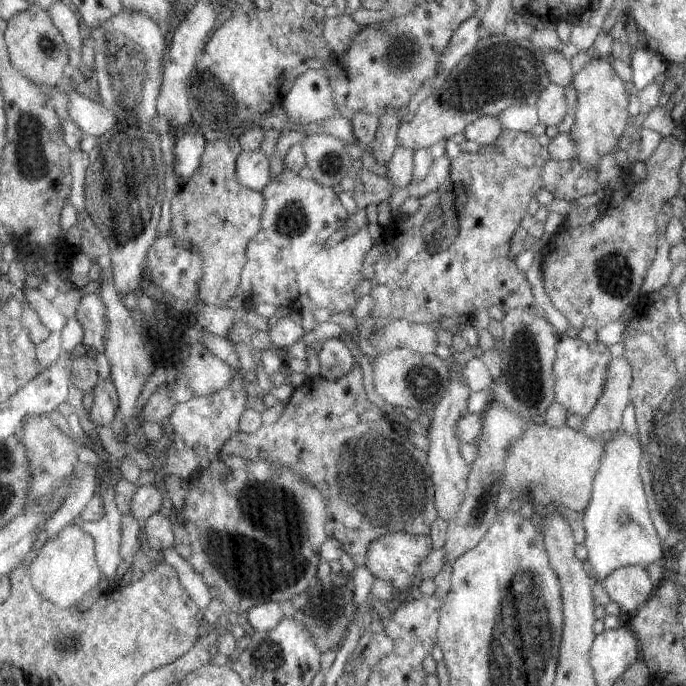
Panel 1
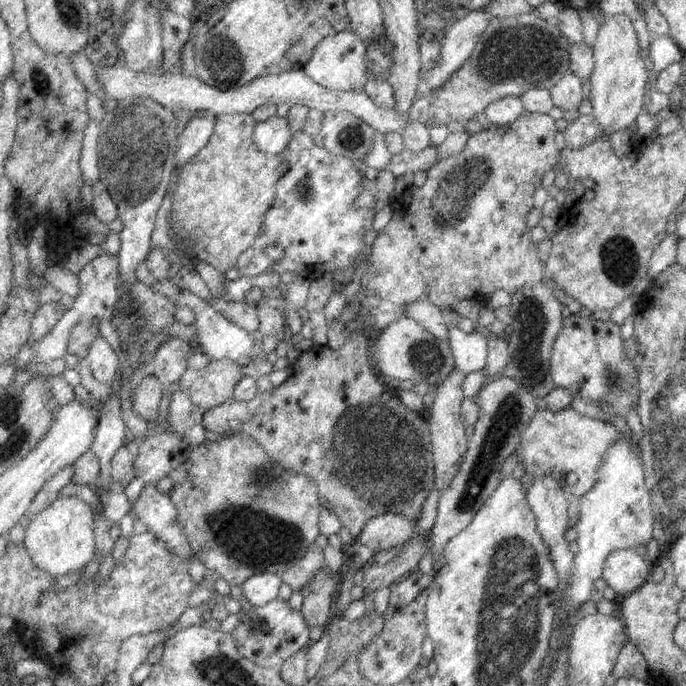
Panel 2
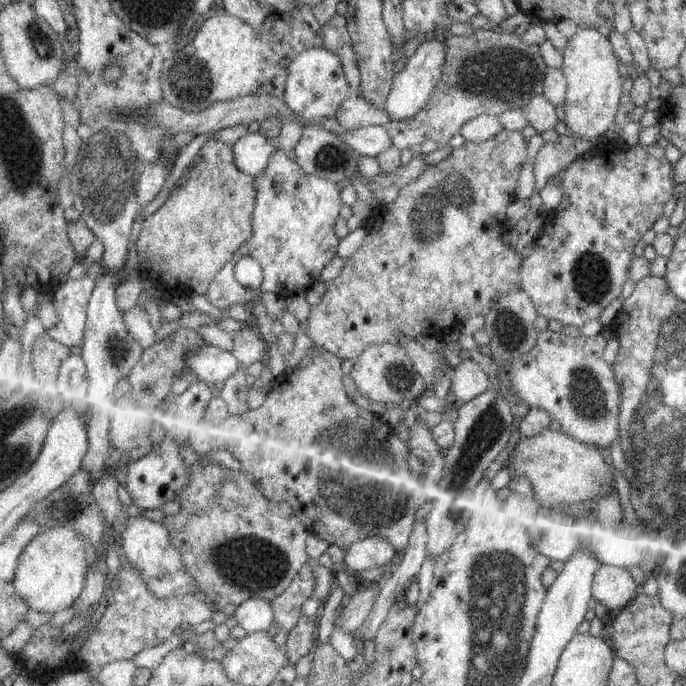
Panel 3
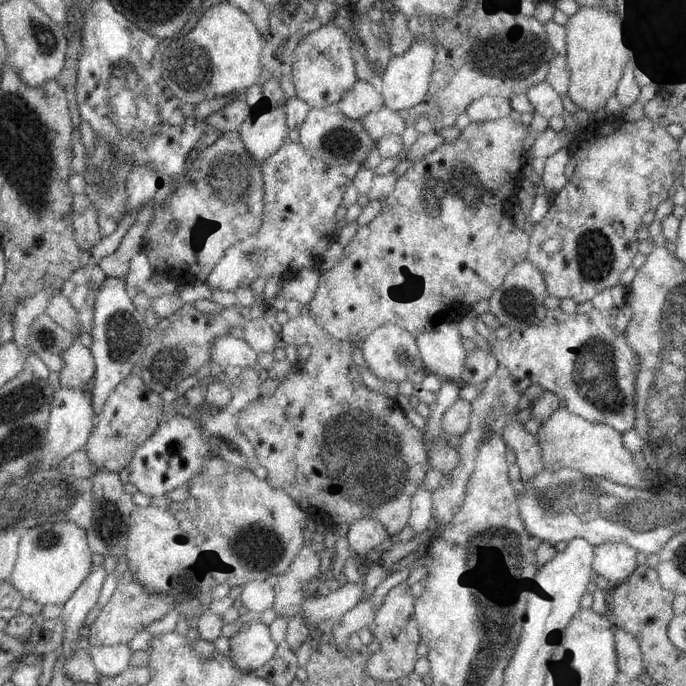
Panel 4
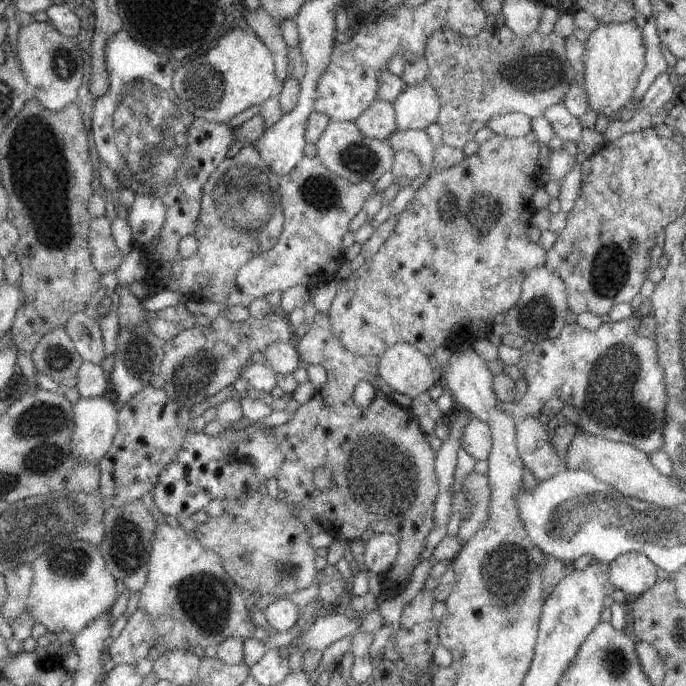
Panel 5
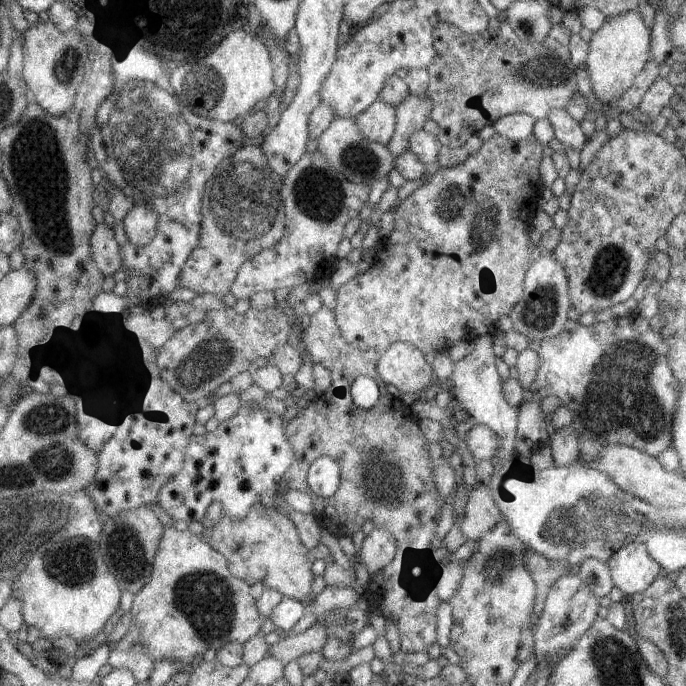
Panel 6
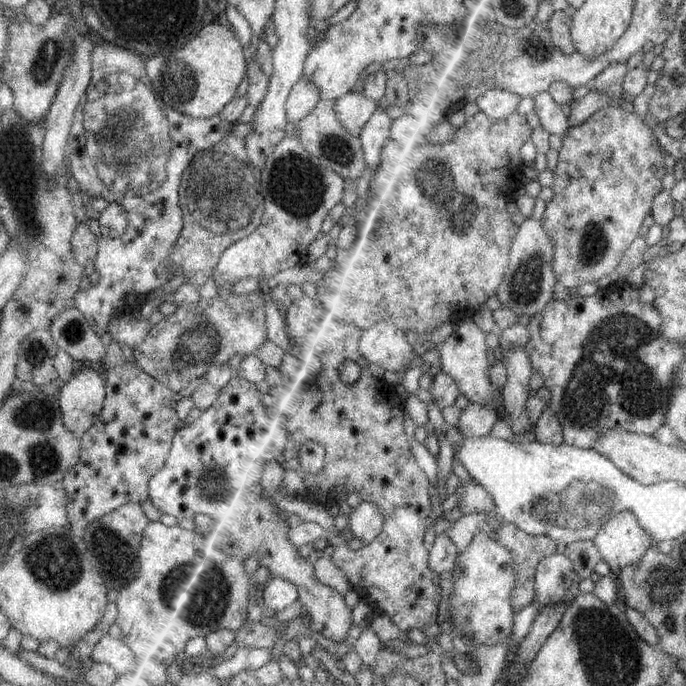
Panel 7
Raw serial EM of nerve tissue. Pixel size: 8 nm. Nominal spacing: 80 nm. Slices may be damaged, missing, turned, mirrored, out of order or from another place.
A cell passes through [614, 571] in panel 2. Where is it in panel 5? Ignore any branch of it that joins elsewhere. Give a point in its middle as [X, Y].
[632, 573]

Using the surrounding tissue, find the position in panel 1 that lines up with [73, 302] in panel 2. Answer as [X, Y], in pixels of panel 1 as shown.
[68, 339]

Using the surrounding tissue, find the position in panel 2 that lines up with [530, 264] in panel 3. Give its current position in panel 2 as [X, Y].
[558, 245]

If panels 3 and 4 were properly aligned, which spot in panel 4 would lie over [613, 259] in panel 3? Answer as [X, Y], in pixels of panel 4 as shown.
[617, 238]

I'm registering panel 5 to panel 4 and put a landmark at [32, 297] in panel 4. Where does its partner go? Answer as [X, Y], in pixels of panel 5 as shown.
[48, 318]

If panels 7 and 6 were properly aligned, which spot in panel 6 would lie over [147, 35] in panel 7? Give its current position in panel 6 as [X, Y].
[173, 42]

